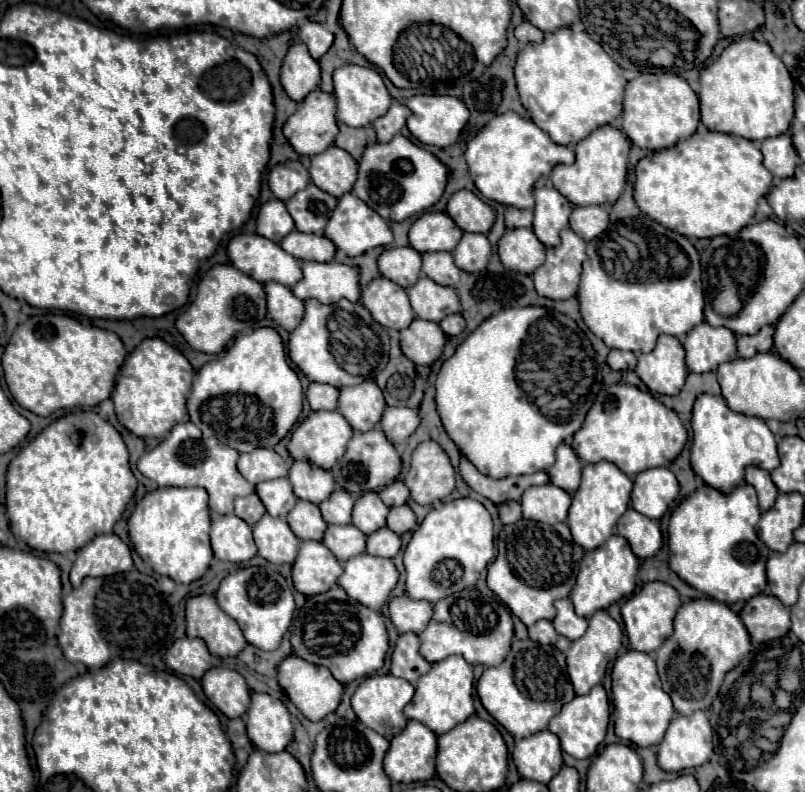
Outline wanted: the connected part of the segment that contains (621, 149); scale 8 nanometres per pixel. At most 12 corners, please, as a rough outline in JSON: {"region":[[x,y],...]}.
{"region":[[602,125],[550,179],[574,205],[612,205],[628,137]]}

